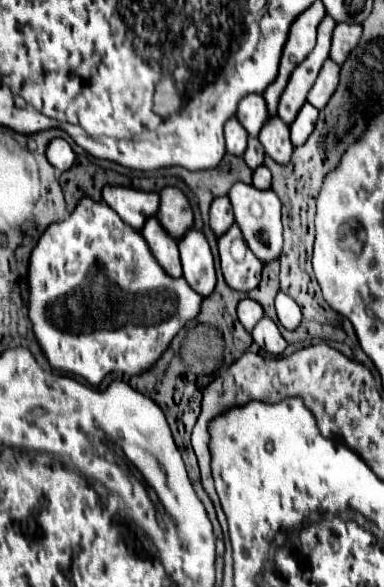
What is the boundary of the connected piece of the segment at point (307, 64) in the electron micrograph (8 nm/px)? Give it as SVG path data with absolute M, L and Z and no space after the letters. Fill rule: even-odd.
M325 17L321 23L319 23L319 29L317 29L317 45L315 49L305 57L303 63L297 65L297 69L291 73L291 79L281 95L281 101L279 101L279 117L289 125L301 105L305 103L307 99L307 91L309 87L313 87L315 79L317 79L317 73L319 69L323 67L325 59L329 57L329 45L331 45L331 35L333 35L333 29L335 29L335 21L331 17Z

